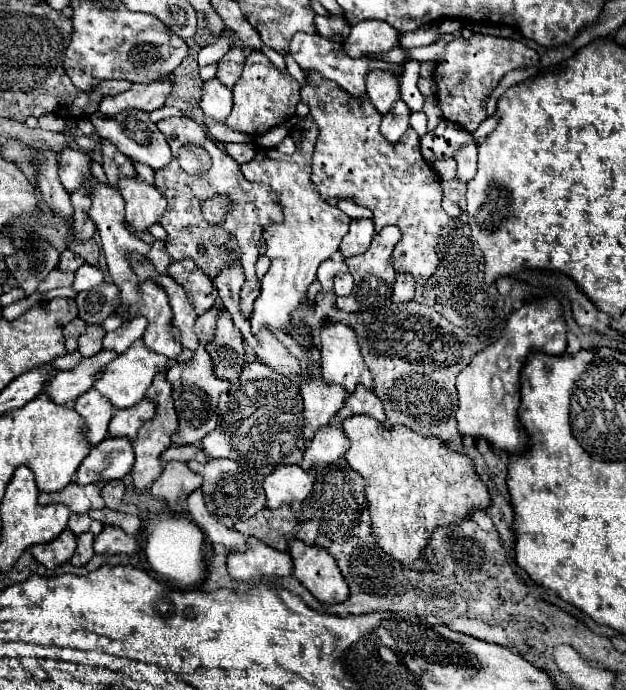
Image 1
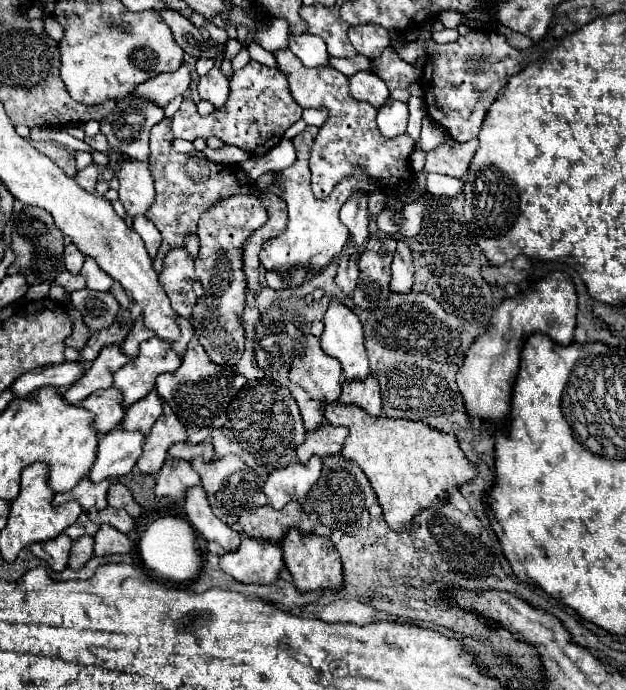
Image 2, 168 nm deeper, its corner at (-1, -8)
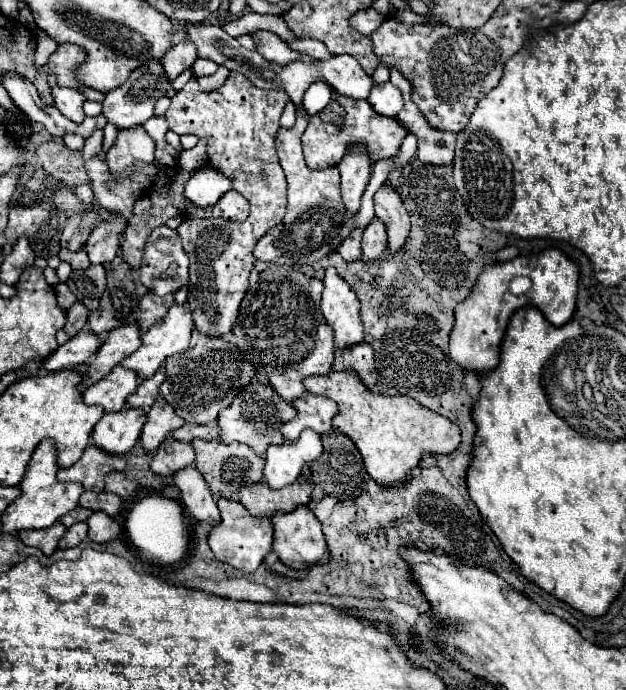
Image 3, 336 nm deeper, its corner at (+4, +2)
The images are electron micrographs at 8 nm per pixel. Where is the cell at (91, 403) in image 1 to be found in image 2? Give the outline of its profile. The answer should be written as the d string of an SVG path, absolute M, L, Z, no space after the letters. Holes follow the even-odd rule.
M115 386L91 394L91 398L85 398L81 406L95 414L93 426L101 434L117 428L125 416L125 410L119 406L119 390L115 390Z

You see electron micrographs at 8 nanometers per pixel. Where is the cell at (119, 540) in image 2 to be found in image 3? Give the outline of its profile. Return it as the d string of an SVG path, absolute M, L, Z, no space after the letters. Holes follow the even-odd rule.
M94 512L88 518L88 526L90 526L88 538L92 542L96 542L96 544L104 544L104 542L116 540L118 534L120 534L118 522L112 516L106 516L106 512Z

